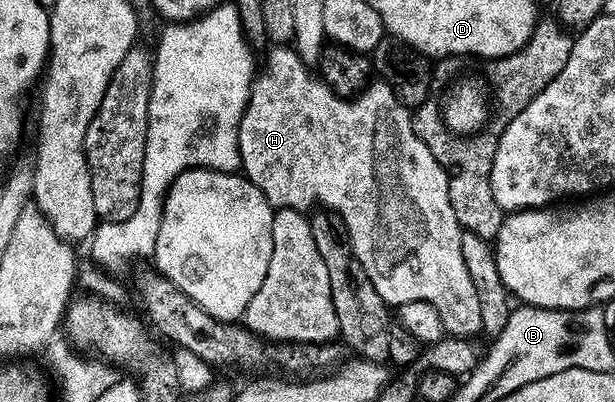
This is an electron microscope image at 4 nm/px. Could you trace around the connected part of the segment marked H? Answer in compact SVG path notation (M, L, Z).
M274 46L271 47L271 52L266 56L266 72L259 71L255 75L250 86L250 97L246 103L246 109L244 114L240 118L240 126L238 127L238 153L240 154L240 168L244 173L247 180L251 180L252 183L264 194L264 198L270 204L270 207L275 210L281 210L281 208L290 207L290 210L298 210L294 208L310 208L313 204L323 204L323 209L329 210L331 213L339 216L343 220L343 224L347 230L347 238L351 242L351 250L354 252L354 257L360 262L360 266L364 266L364 270L368 274L368 278L372 282L372 286L376 286L376 294L380 294L384 297L389 297L390 293L390 268L394 268L394 284L398 287L399 297L409 298L412 300L423 300L424 302L431 303L439 312L439 316L442 319L442 324L445 331L452 336L461 336L465 338L474 338L482 332L482 323L480 322L480 298L476 294L476 286L472 286L472 278L468 275L467 268L464 267L464 253L460 251L460 242L462 241L463 229L456 222L456 213L452 211L452 202L448 198L448 182L450 177L446 169L440 166L440 162L436 162L436 158L432 154L432 150L428 150L428 146L422 141L421 136L418 135L418 129L415 121L412 119L411 109L405 108L401 102L396 98L396 94L388 87L385 82L371 82L366 85L363 92L359 92L356 98L347 98L344 96L337 96L336 93L319 78L308 65L298 57L297 51L290 46Z

